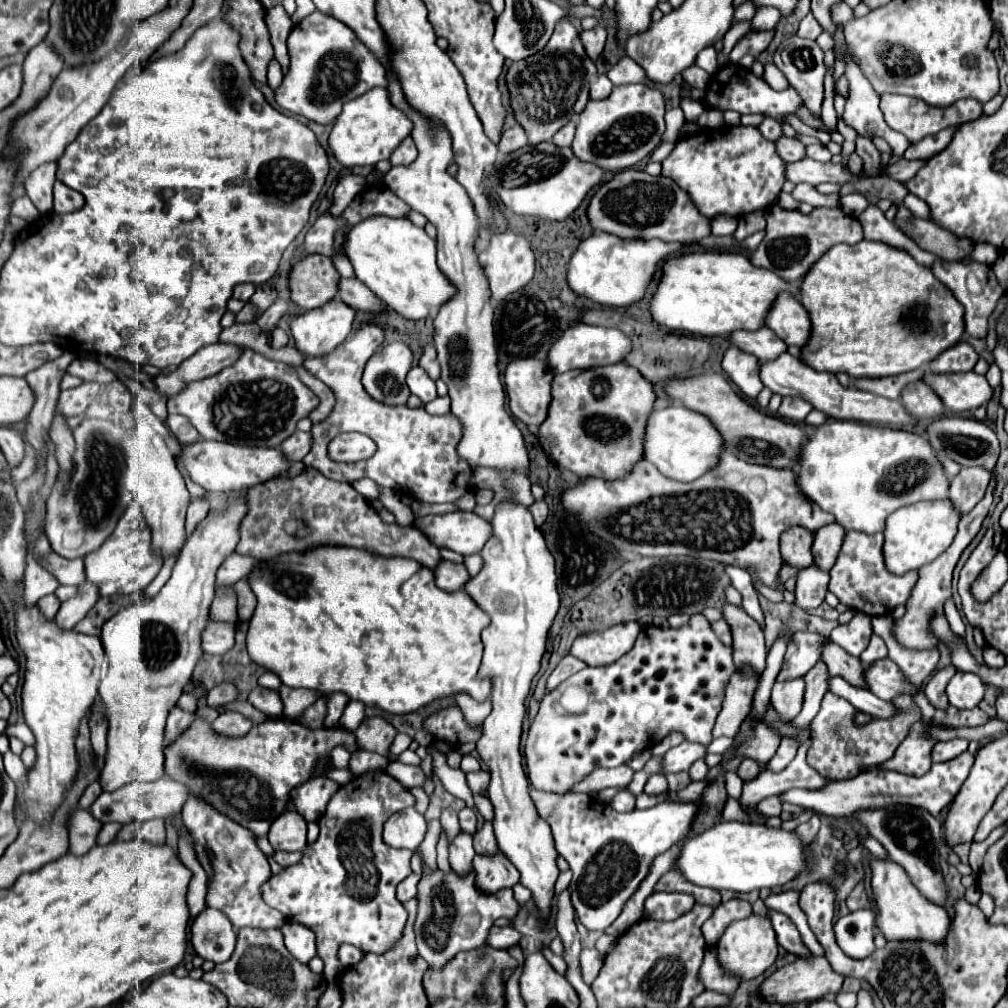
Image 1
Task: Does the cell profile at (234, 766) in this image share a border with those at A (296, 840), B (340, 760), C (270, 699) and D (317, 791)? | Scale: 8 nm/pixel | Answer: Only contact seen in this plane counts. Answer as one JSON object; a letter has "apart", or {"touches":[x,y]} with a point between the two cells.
{"A":{"touches":[273,820]},"B":{"touches":[338,746]},"C":{"touches":[274,717]},"D":{"touches":[299,785]}}

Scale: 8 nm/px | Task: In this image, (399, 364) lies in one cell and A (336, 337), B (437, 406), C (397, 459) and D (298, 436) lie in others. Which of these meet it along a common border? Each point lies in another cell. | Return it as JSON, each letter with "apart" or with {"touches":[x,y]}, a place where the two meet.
{"A":"apart","B":"apart","C":{"touches":[367,391]},"D":"apart"}

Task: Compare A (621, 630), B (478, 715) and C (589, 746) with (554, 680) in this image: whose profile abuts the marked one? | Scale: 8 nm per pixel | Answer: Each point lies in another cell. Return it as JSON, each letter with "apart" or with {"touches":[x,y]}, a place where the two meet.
{"A":{"touches":[578,658]},"B":"apart","C":{"touches":[566,678]}}

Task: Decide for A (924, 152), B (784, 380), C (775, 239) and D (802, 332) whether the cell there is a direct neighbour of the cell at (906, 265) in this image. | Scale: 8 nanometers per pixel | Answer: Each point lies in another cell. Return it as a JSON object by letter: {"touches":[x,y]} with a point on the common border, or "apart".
{"A":"apart","B":{"touches":[816,368]},"C":{"touches":[826,252]},"D":{"touches":[809,320]}}

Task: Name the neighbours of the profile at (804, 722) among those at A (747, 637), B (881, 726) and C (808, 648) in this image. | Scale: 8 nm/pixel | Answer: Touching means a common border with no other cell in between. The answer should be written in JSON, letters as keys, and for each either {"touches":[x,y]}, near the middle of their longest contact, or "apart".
{"A":"apart","B":{"touches":[819,709]},"C":{"touches":[810,667]}}

